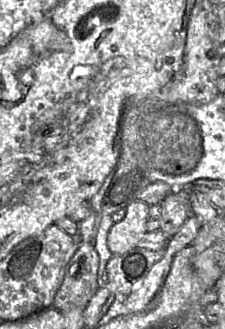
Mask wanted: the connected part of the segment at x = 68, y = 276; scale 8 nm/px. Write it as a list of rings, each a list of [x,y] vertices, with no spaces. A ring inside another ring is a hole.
[[[93,242],[80,243],[65,269],[52,308],[63,313],[72,307],[86,307],[98,291],[99,256]]]

